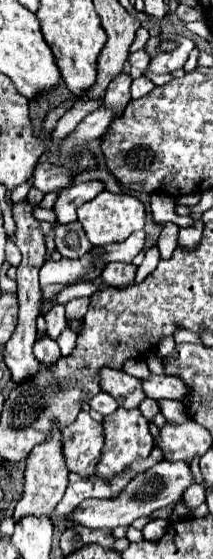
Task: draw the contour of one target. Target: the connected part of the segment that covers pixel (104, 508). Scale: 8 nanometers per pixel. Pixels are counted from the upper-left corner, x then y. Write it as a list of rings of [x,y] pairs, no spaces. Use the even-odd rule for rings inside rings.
[[[160,461],[156,463],[152,469],[136,475],[128,487],[124,489],[124,493],[116,499],[86,499],[82,501],[74,511],[72,511],[72,519],[84,527],[106,527],[106,529],[114,529],[114,527],[128,527],[132,525],[134,519],[142,517],[142,515],[152,515],[156,509],[166,507],[170,503],[176,503],[182,499],[182,493],[192,485],[192,473],[190,467],[186,463],[166,463]]]

